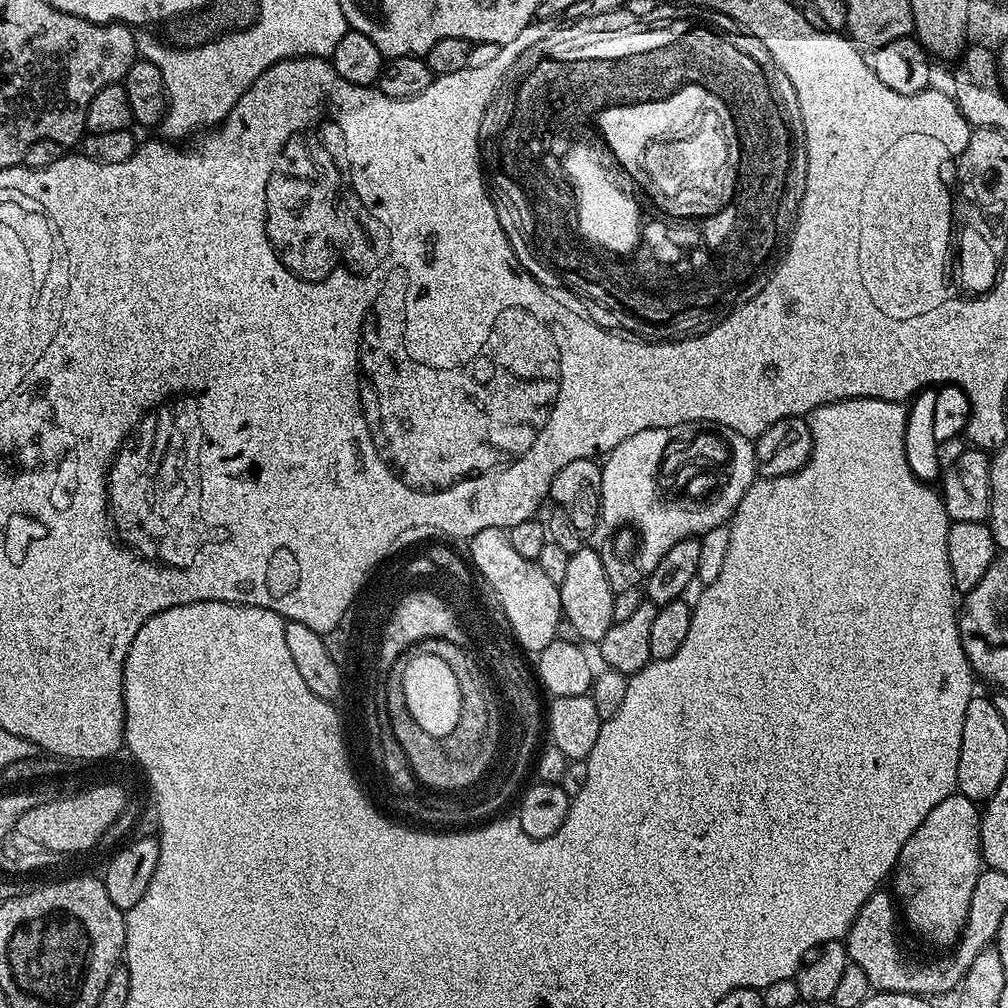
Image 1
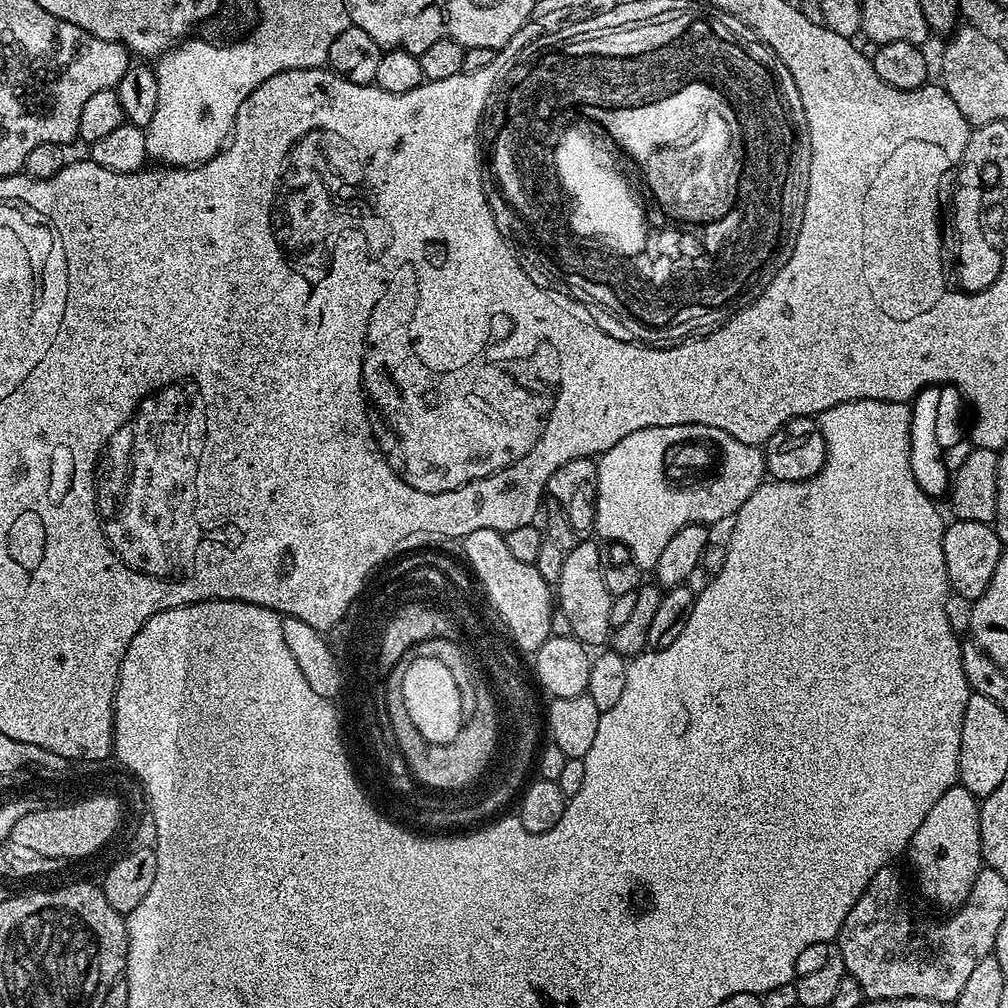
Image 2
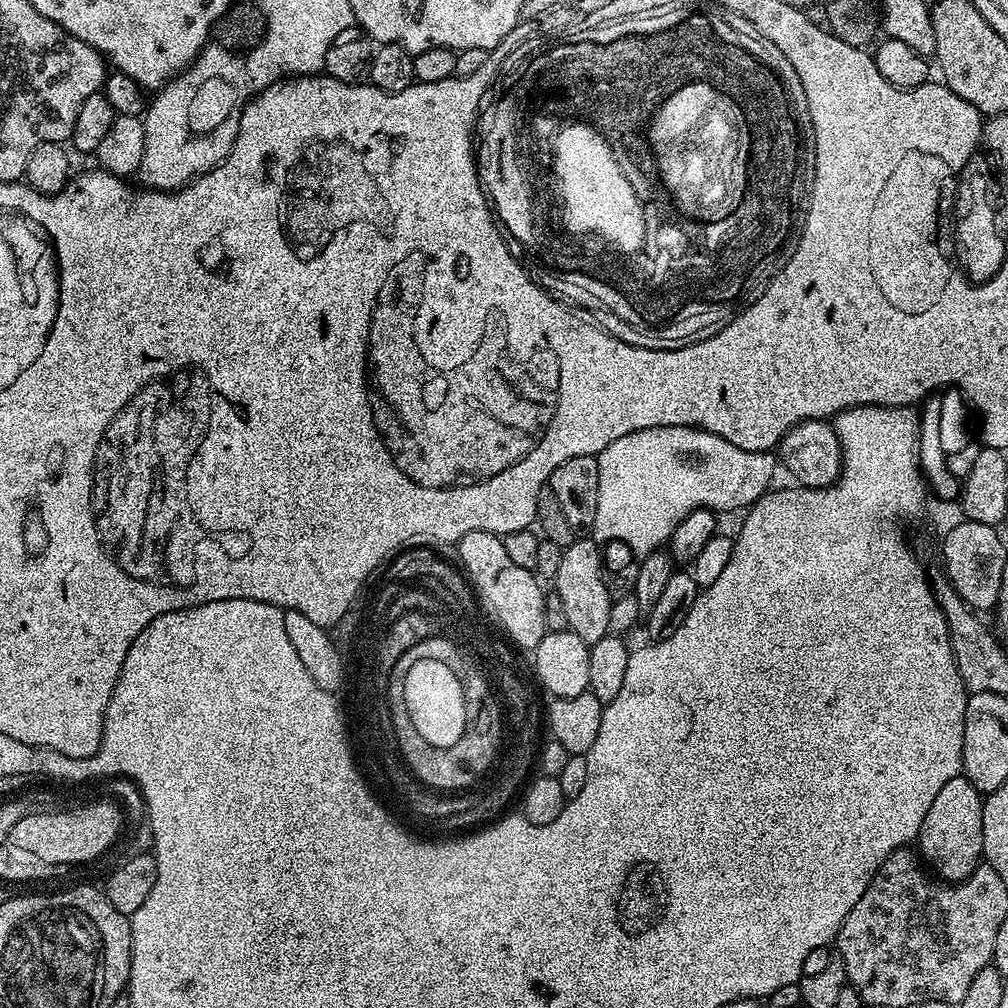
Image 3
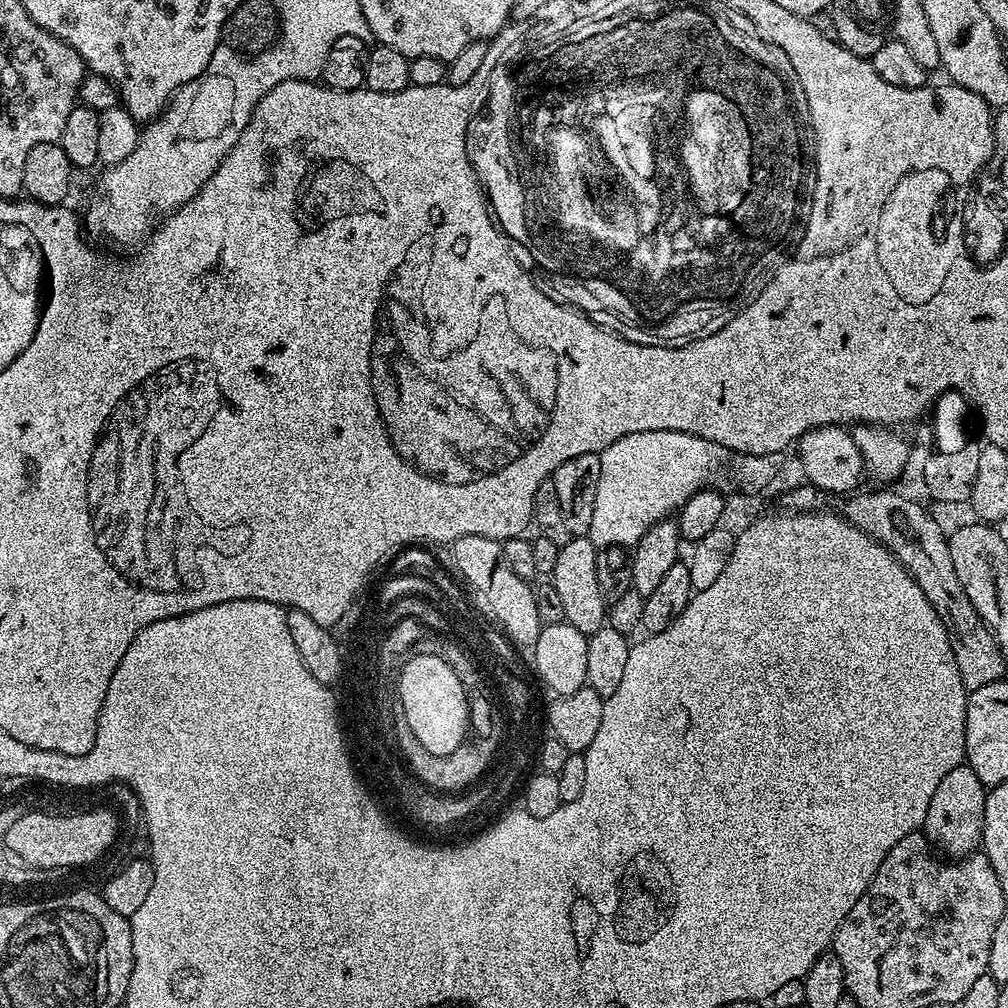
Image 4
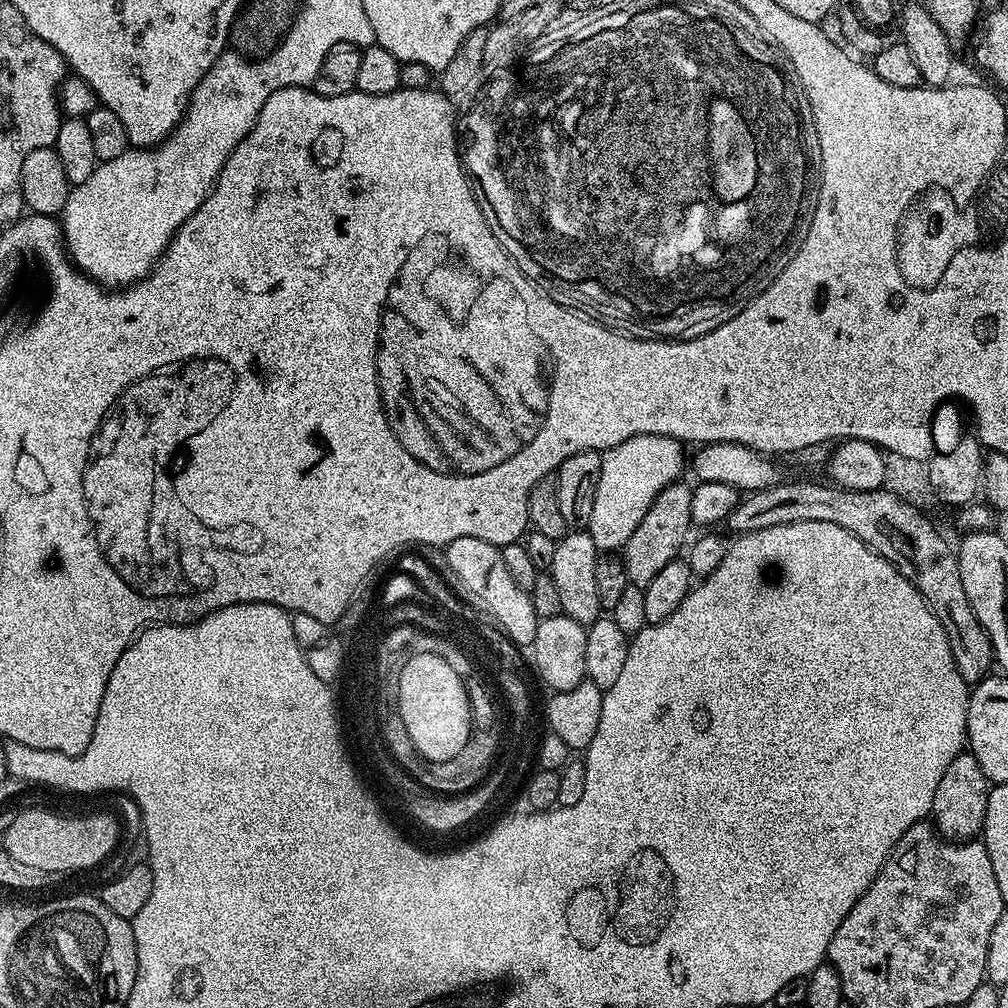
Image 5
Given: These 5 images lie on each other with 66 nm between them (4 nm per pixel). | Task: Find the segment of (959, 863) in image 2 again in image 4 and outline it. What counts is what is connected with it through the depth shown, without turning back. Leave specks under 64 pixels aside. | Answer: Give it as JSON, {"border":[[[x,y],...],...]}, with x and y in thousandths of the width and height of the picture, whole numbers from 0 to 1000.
{"border":[[[959,756],[939,766],[935,776],[931,776],[927,792],[923,792],[923,804],[919,804],[915,818],[915,824],[926,842],[945,854],[965,848],[973,840],[976,831],[979,791],[978,779],[972,775],[970,768],[966,768],[966,764],[962,764]]]}

